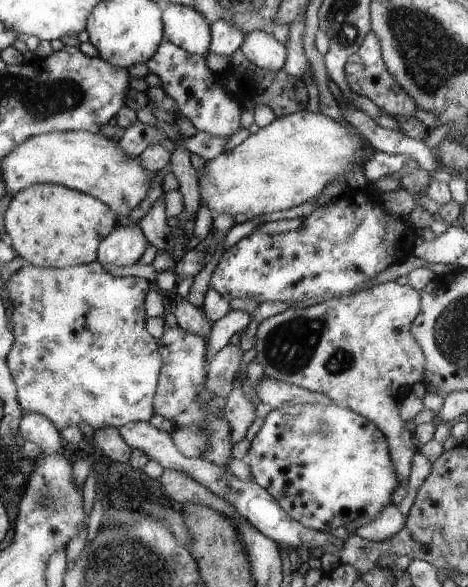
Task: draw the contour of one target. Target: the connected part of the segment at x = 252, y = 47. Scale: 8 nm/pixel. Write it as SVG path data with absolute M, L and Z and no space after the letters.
M251 31L240 49L249 62L268 71L281 70L288 55L287 47L265 31Z

